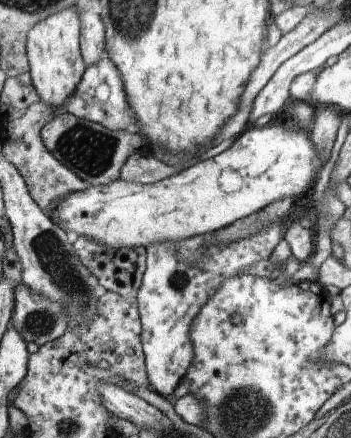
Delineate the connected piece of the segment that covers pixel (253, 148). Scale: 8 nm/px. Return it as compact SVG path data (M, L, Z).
M288 123L250 126L222 154L160 182L128 183L119 178L60 197L50 219L66 233L74 231L112 250L183 241L224 229L284 197L293 199L312 191L324 165L310 138L310 130Z

